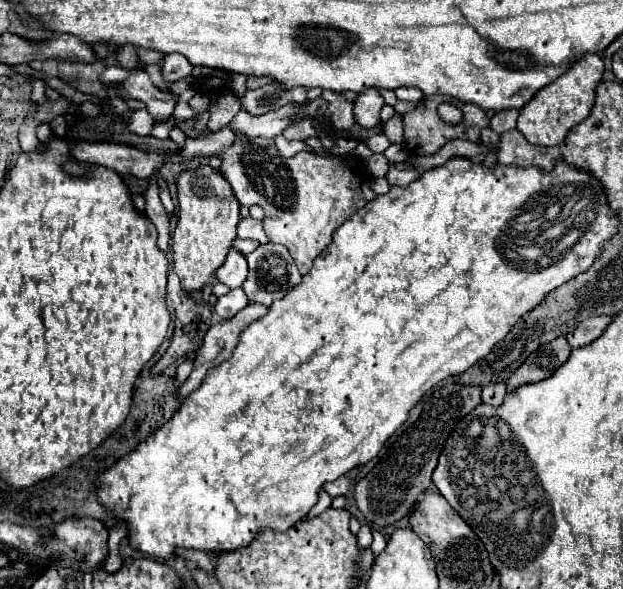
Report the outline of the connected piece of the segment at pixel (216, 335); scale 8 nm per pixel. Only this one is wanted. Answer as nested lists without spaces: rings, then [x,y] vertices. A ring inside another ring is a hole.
[[[249,303],[233,319],[223,321],[219,325],[213,325],[207,331],[201,349],[197,351],[197,357],[195,357],[193,371],[191,371],[189,379],[179,389],[179,399],[185,399],[187,395],[191,395],[203,383],[209,369],[213,369],[217,363],[223,363],[225,359],[229,359],[235,345],[237,345],[237,339],[239,339],[241,331],[247,325],[251,325],[255,319],[263,317],[265,313],[267,313],[267,307],[263,307],[259,303]]]

